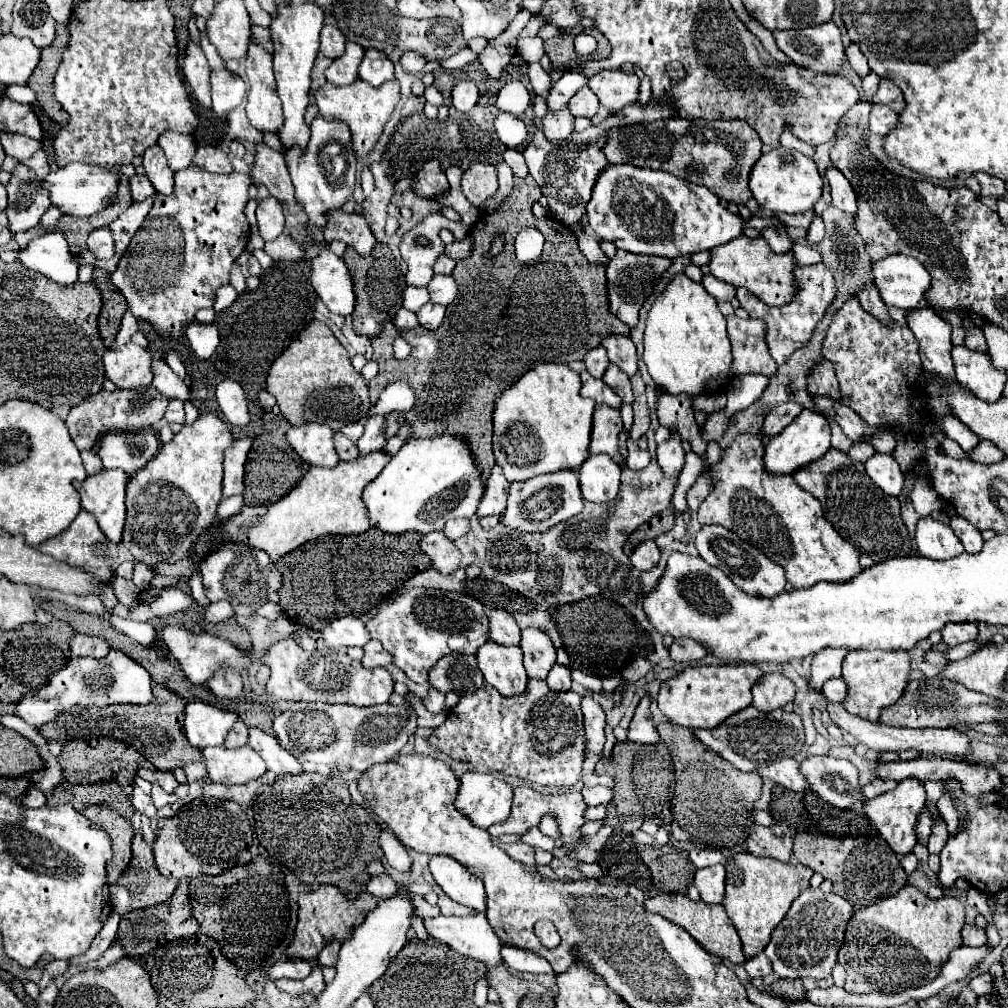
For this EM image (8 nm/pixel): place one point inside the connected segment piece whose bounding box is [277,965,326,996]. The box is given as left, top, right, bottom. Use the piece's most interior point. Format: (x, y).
(314, 984)

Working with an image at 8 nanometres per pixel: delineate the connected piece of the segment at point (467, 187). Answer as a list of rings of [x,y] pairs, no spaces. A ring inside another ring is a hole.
[[[473,164],[463,172],[461,190],[473,206],[481,206],[483,200],[497,192],[497,168],[485,164]]]

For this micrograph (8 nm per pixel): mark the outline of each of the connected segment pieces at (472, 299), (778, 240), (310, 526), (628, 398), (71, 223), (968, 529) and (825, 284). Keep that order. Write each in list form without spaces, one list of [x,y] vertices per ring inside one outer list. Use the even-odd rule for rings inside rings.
[[[533,176],[515,178],[515,188],[513,188],[511,196],[501,204],[501,208],[497,208],[493,214],[483,214],[483,218],[479,218],[477,224],[469,230],[469,234],[475,238],[473,254],[471,254],[471,258],[459,262],[459,264],[455,266],[453,274],[451,274],[451,276],[455,278],[457,286],[459,286],[459,292],[457,292],[457,298],[453,300],[453,304],[447,306],[445,320],[443,320],[443,324],[441,324],[435,332],[425,330],[425,328],[413,328],[413,330],[403,330],[403,332],[399,332],[391,322],[387,322],[387,324],[383,326],[383,332],[381,332],[377,338],[371,340],[371,346],[373,346],[373,360],[379,364],[379,374],[369,382],[371,406],[377,404],[379,394],[381,394],[383,388],[385,388],[387,384],[391,384],[393,380],[405,380],[405,382],[411,386],[411,390],[415,392],[415,396],[417,396],[417,402],[415,402],[415,406],[413,406],[409,412],[403,412],[403,414],[391,412],[391,414],[385,416],[385,438],[397,436],[397,432],[399,432],[399,428],[401,428],[401,424],[399,424],[399,418],[401,418],[401,416],[405,418],[405,426],[411,430],[411,438],[433,438],[433,436],[443,436],[443,434],[457,436],[457,438],[465,440],[465,442],[471,446],[471,454],[473,454],[473,458],[475,458],[475,466],[479,466],[479,470],[481,470],[483,482],[487,480],[487,476],[489,476],[489,472],[491,472],[491,468],[493,468],[493,464],[495,464],[493,452],[491,452],[491,432],[493,432],[493,420],[491,420],[491,418],[493,418],[495,400],[497,400],[509,386],[513,386],[525,372],[529,372],[537,362],[569,364],[569,362],[573,362],[573,360],[583,360],[583,356],[585,356],[589,350],[593,350],[595,346],[599,346],[599,342],[601,342],[605,336],[609,336],[609,334],[623,334],[623,336],[629,336],[629,326],[627,326],[625,322],[619,322],[619,318],[615,318],[615,314],[611,314],[611,312],[607,310],[607,278],[605,278],[605,268],[593,266],[593,264],[587,262],[587,258],[581,254],[581,250],[579,250],[579,246],[577,246],[577,238],[573,236],[573,232],[571,232],[565,224],[557,222],[555,218],[537,218],[537,216],[531,212],[533,202],[539,200],[539,192],[541,192],[541,188],[539,188],[537,182],[533,180]],[[523,228],[537,228],[537,230],[543,234],[543,252],[541,252],[541,258],[539,258],[537,262],[533,262],[533,264],[519,264],[519,262],[515,260],[515,254],[513,254],[515,236],[517,236],[519,230],[523,230]],[[497,234],[503,236],[503,242],[505,242],[505,244],[503,244],[503,250],[497,254],[495,264],[487,264],[485,258],[483,258],[483,254],[489,252],[489,248],[491,248],[491,244],[493,244],[493,238],[495,238]],[[399,336],[405,338],[405,340],[413,346],[413,352],[411,352],[405,360],[397,360],[397,358],[393,356],[393,342],[395,342],[395,338],[399,338]]]
[[[765,228],[765,230],[761,230],[761,234],[775,254],[789,252],[793,246],[793,240],[787,236],[785,228]]]
[[[383,450],[375,452],[375,454],[367,454],[361,456],[355,462],[339,462],[335,468],[319,468],[319,466],[311,466],[309,472],[303,476],[303,480],[287,494],[283,496],[279,502],[269,504],[269,506],[243,506],[239,514],[223,520],[223,522],[213,522],[195,542],[193,550],[191,550],[191,560],[195,566],[201,564],[201,558],[207,558],[209,552],[215,552],[219,546],[223,544],[245,544],[251,546],[255,550],[263,550],[269,554],[269,558],[273,562],[277,562],[279,558],[283,558],[285,554],[289,554],[291,550],[299,548],[301,544],[305,544],[307,540],[319,538],[319,536],[327,536],[327,534],[341,534],[341,536],[351,536],[351,534],[363,534],[369,528],[369,518],[367,518],[367,510],[361,502],[361,492],[363,488],[385,468],[385,464],[391,458],[387,454],[383,454]]]
[[[611,364],[607,368],[607,372],[603,374],[603,382],[607,382],[607,386],[611,386],[611,390],[615,390],[617,396],[621,396],[621,400],[625,404],[633,404],[633,394],[631,394],[631,382],[627,378],[625,372],[621,372],[615,364]]]
[[[59,218],[59,226],[61,232],[65,232],[65,238],[69,242],[69,250],[73,256],[81,254],[87,250],[85,240],[87,236],[95,230],[89,222],[89,218]]]
[[[953,516],[953,518],[951,518],[951,528],[953,528],[955,536],[963,542],[965,552],[975,554],[975,552],[979,552],[979,550],[983,548],[981,532],[979,532],[975,526],[971,526],[965,518],[961,518],[961,516]]]
[[[825,264],[795,266],[793,278],[795,278],[797,290],[795,290],[793,302],[789,302],[785,306],[767,306],[765,302],[761,302],[755,294],[751,294],[745,288],[737,288],[737,294],[735,294],[741,308],[745,308],[751,318],[761,318],[767,322],[767,344],[769,344],[771,356],[775,358],[777,364],[783,364],[797,348],[801,348],[809,342],[815,324],[823,318],[825,308],[831,304],[831,300],[837,292],[835,280],[833,280],[833,276]]]

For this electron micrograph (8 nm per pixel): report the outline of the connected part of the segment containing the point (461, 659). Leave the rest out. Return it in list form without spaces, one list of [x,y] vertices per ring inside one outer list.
[[[449,654],[443,656],[429,672],[429,684],[441,694],[455,692],[459,698],[473,694],[483,686],[481,670],[477,668],[475,656]]]

